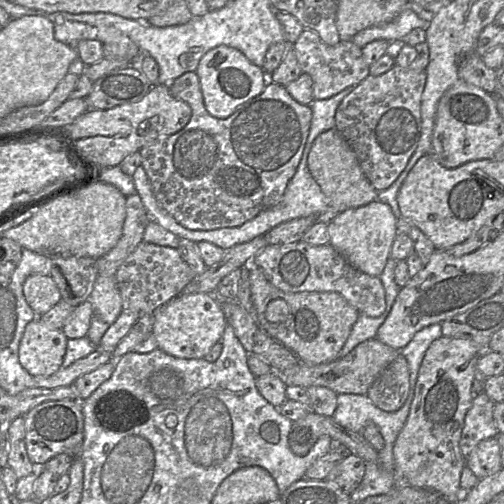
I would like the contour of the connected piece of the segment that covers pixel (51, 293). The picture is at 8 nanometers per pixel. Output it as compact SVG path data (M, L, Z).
M34 274L27 277L23 284L23 294L38 316L48 312L62 300L58 286L48 275Z

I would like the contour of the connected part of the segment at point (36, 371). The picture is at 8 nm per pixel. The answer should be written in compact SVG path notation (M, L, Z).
M40 317L27 324L19 344L19 362L33 377L50 376L61 367L66 353L68 338L60 329L44 323Z

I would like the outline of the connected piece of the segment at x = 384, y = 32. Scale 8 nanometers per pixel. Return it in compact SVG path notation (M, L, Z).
M404 8L393 20L386 24L372 26L358 32L351 41L359 48L375 40L402 40L416 28L426 29L429 22L421 19L415 12Z

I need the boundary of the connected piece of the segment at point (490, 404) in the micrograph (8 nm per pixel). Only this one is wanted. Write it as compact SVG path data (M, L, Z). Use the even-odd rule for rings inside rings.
M485 392L475 394L472 406L466 413L459 442L465 459L481 441L496 438L498 435L493 417L494 406L495 403Z

